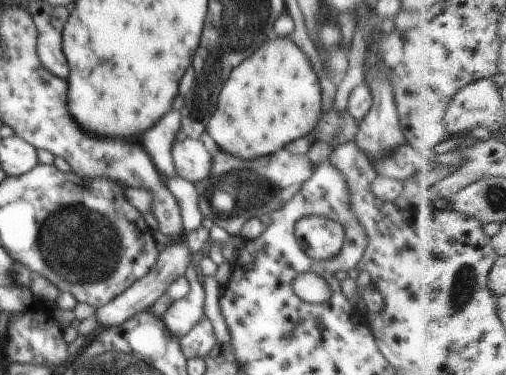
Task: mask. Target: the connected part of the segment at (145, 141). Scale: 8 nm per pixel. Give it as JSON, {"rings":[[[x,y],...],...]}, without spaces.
{"rings":[[[172,109],[167,115],[160,117],[157,123],[154,123],[153,127],[149,127],[138,139],[164,179],[177,177],[171,155],[171,146],[180,127],[181,111]]]}

